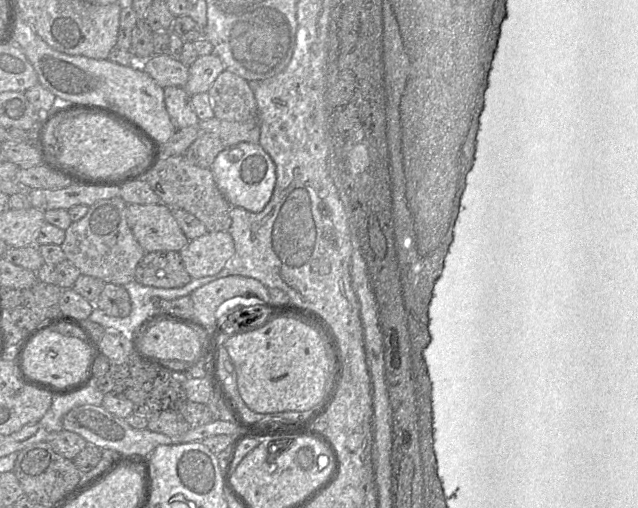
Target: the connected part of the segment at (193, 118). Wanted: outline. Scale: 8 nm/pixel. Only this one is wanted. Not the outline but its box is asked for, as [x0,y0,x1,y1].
[164,87,200,130]

